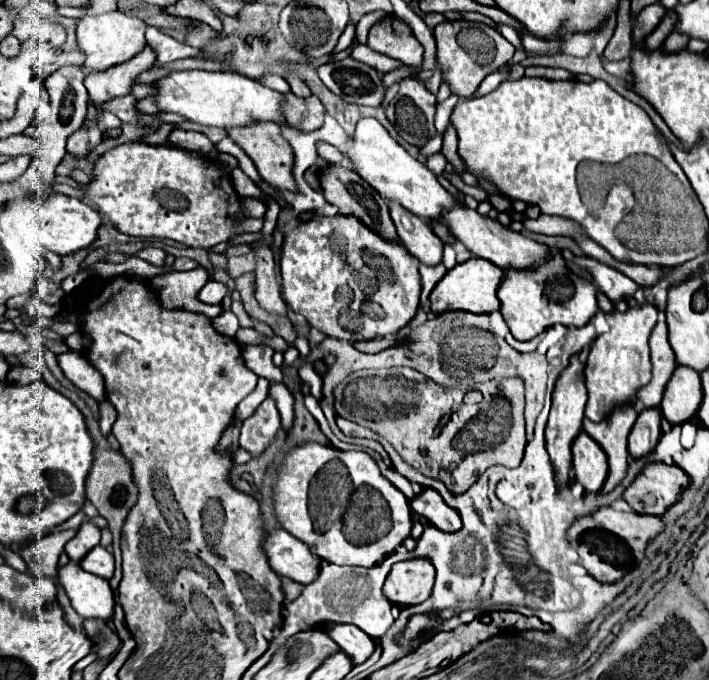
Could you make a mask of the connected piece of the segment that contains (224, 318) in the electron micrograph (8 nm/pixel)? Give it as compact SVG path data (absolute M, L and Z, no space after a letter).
M225 296L221 303L224 312L216 318L211 319L211 323L219 333L234 338L240 326L238 319L231 312L231 304L231 296Z

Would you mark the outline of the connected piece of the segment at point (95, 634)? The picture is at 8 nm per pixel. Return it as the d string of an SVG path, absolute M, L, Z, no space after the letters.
M87 618L83 626L87 638L91 638L93 642L93 652L97 654L97 660L105 660L119 650L121 640L107 622L103 622L101 618Z

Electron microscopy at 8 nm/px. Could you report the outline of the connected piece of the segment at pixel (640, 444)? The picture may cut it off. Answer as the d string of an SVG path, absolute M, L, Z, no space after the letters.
M645 408L637 416L637 422L629 434L629 454L633 460L643 458L651 454L661 438L659 428L659 410L657 408Z

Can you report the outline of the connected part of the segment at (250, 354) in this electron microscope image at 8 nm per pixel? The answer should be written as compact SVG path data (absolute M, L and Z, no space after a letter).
M247 346L243 352L243 360L251 372L269 382L283 382L283 372L273 364L273 350L269 346Z

